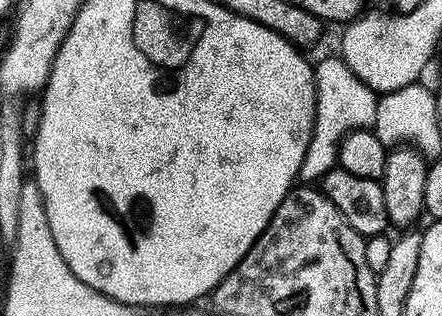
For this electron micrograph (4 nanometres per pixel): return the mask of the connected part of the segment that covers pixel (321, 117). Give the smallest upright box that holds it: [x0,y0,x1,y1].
[299,55,378,184]

